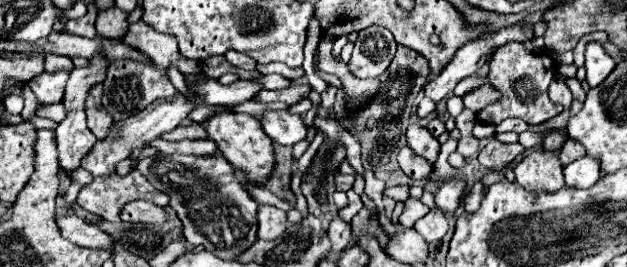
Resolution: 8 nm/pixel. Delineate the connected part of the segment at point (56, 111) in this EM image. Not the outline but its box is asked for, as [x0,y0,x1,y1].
[36,103,66,123]

